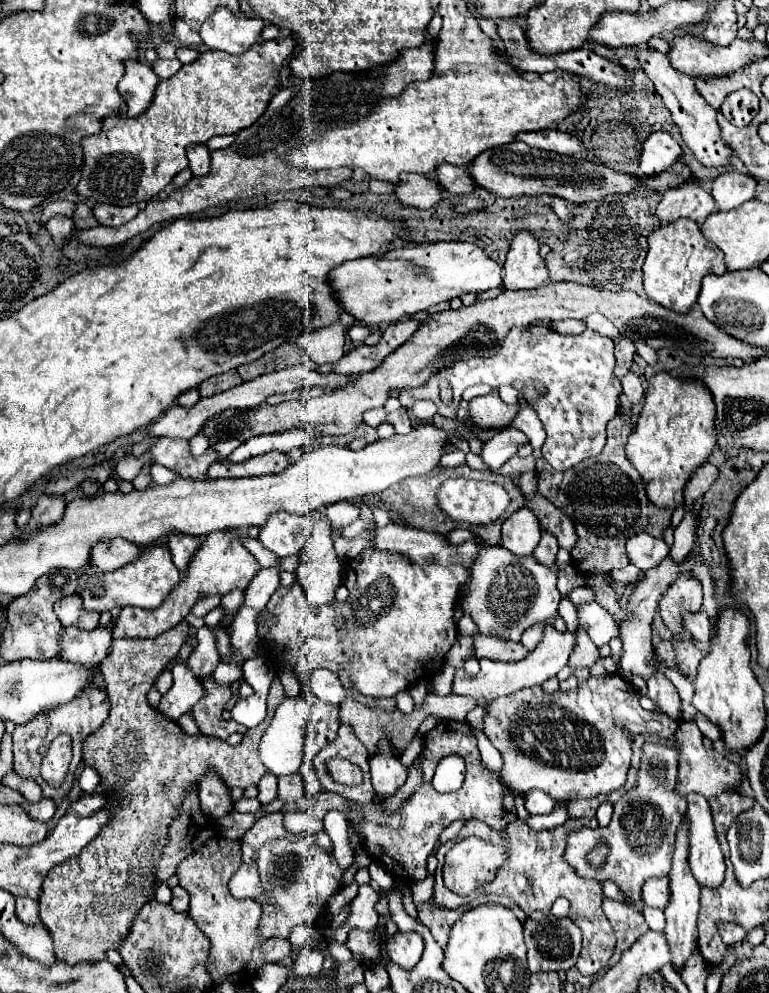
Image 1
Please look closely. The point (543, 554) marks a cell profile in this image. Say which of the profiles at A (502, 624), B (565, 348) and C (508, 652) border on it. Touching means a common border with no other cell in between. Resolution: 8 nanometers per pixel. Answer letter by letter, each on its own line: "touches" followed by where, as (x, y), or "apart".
A: touches (542, 564)
B: apart
C: apart

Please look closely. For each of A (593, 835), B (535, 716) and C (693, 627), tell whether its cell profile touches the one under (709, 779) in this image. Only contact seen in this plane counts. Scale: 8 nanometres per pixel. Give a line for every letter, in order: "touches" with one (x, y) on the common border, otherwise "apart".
A: touches (676, 777)
B: touches (673, 734)
C: apart

